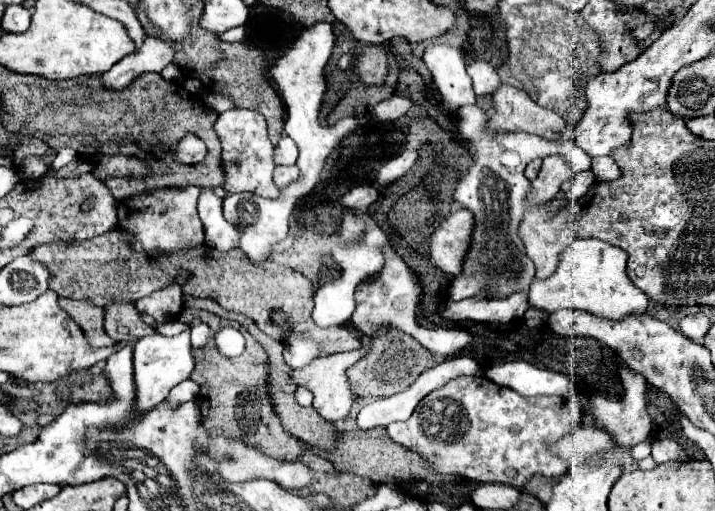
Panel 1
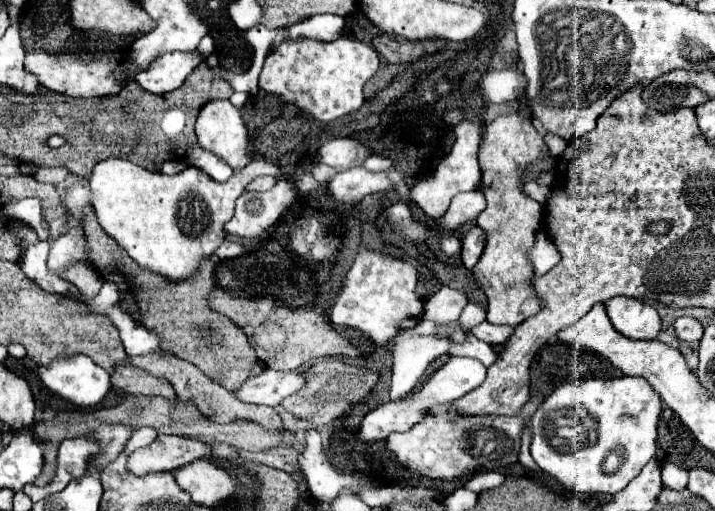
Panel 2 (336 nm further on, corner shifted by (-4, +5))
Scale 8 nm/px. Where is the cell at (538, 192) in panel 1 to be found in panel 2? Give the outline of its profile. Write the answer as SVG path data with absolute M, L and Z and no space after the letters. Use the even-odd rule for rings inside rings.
M475 225L463 237L463 247L461 247L461 261L467 269L475 267L475 263L479 261L483 253L483 247L485 247L485 233Z

